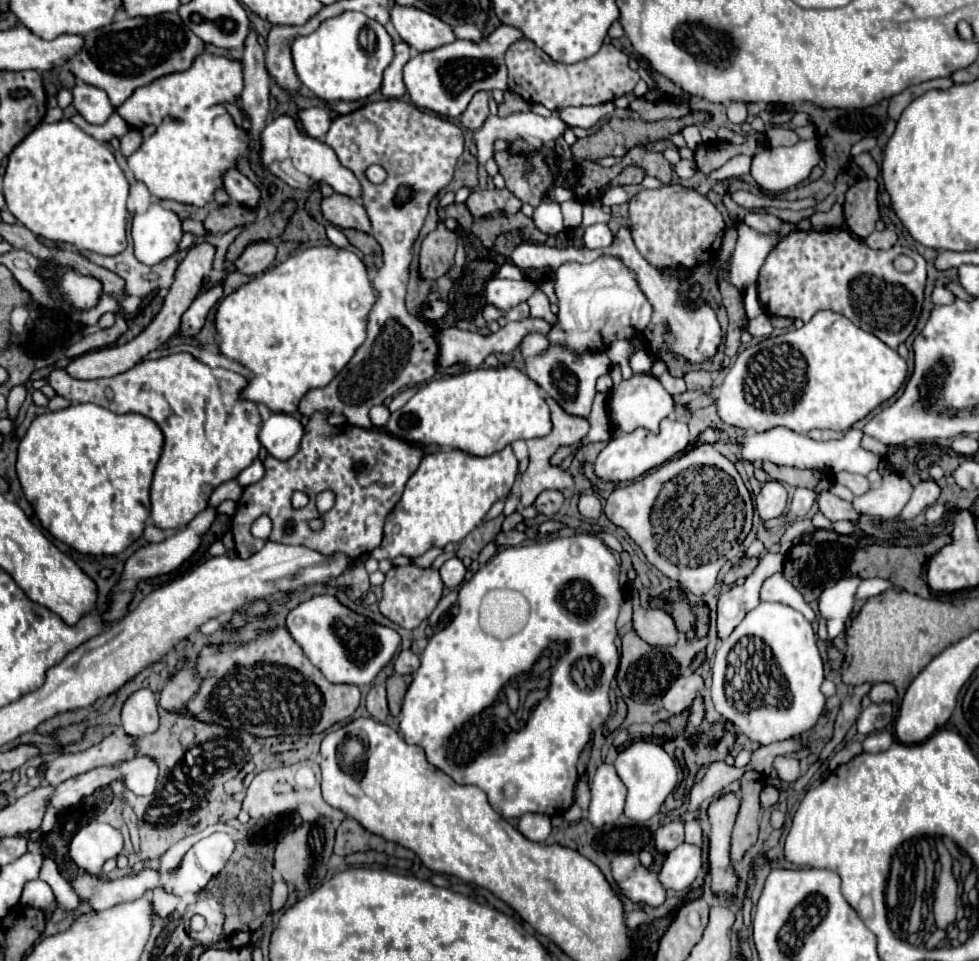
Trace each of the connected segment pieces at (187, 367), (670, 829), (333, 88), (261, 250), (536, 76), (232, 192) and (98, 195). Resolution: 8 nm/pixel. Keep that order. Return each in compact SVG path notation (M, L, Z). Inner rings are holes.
M173 353L155 361L147 359L121 375L95 381L79 381L73 379L65 369L55 369L49 375L49 385L55 389L57 395L69 401L97 403L115 413L141 413L161 427L165 435L165 447L151 485L151 517L161 529L185 527L197 513L207 507L213 489L229 479L235 479L245 467L249 467L257 459L261 449L257 439L261 429L257 403L241 399L241 391L247 387L247 379L241 373L223 367L209 367L195 359L191 353ZM105 389L113 391L111 401L105 397Z
M665 823L655 833L655 847L661 853L669 853L677 845L681 845L683 839L685 839L685 835L683 835L683 823Z
M347 11L339 17L333 19L325 19L317 31L313 31L307 37L297 37L293 41L293 63L295 63L295 71L299 81L319 99L325 101L357 101L357 99L367 99L369 95L373 95L381 81L383 81L383 71L389 65L389 61L393 59L393 39L391 35L385 31L383 25L379 25L377 21L365 17L363 13L357 11Z
M257 241L245 247L241 257L235 261L237 269L247 275L259 275L263 273L275 259L277 247L273 241Z
M521 39L509 45L505 63L509 69L509 91L521 95L527 103L541 103L551 111L569 105L581 107L615 101L623 93L631 91L639 81L639 73L629 67L629 57L613 45L603 45L593 57L565 65L545 55L531 39Z
M227 169L223 173L223 189L231 201L245 201L245 205L257 205L257 201L261 201L261 193L255 183L251 183L237 169Z
M69 119L37 125L37 129L33 129L33 133L29 133L17 149L13 149L3 177L3 195L7 209L17 217L17 221L43 239L71 243L77 249L87 249L99 255L117 255L127 247L125 203L129 195L129 181L109 147L83 133Z

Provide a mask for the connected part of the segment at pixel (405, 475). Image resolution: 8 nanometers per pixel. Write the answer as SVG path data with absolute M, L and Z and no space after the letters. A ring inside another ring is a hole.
M315 411L305 425L299 453L289 461L263 461L263 479L243 489L237 501L237 513L233 515L237 555L247 559L265 545L263 539L251 535L251 525L259 515L271 517L273 533L269 539L277 543L305 545L321 553L341 551L353 559L373 551L383 539L385 517L401 499L407 479L417 471L423 455L435 453L437 449L437 445L411 445L383 429L361 429L353 425L343 425L339 429L329 425L329 413ZM325 489L333 491L337 501L331 511L321 515L315 509L315 495ZM295 491L309 495L307 507L291 507L291 495ZM309 519L323 519L323 527L313 531L307 525Z

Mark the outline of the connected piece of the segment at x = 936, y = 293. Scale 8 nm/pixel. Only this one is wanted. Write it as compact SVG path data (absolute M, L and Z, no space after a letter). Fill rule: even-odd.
M937 285L935 289L933 289L933 303L935 305L951 305L955 301L955 295L949 291L949 289L945 289L945 287L941 287L941 285Z

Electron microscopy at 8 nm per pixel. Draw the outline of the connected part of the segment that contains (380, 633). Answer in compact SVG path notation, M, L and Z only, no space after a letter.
M315 595L295 609L289 611L287 631L301 645L303 653L309 661L331 681L331 683L347 683L347 685L371 685L371 681L387 667L401 645L401 635L391 629L375 623L373 619L355 613L345 607L333 595Z

